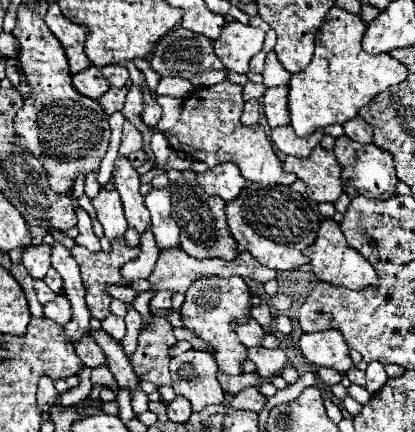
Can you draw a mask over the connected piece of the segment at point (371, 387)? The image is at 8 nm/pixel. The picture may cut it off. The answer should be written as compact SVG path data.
M380 362L368 364L368 368L366 368L366 390L370 394L378 392L386 384L386 380L388 380L388 374L384 370L384 364L380 364Z

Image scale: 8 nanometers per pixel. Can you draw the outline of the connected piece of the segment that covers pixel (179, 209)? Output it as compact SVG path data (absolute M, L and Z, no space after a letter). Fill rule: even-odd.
M184 170L184 176L176 180L176 192L172 194L172 216L180 226L180 238L182 238L182 250L188 256L194 258L222 258L222 260L234 260L240 256L238 244L232 238L232 232L228 228L228 220L224 214L226 202L216 198L214 206L210 204L210 196L202 192L202 188L196 182L196 174L192 170Z

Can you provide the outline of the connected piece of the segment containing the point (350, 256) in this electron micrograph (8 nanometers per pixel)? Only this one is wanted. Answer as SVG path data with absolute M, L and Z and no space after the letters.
M326 218L326 220L320 222L318 236L316 236L314 244L310 248L306 248L304 254L310 258L312 272L322 282L328 282L328 284L334 284L334 286L344 286L344 288L350 288L350 290L362 290L366 286L378 286L378 276L376 276L372 264L366 262L356 248L346 244L346 238L340 230L340 224L334 222L332 218Z

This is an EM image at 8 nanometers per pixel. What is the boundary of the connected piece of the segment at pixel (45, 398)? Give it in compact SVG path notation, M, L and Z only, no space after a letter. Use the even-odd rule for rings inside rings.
M40 376L40 382L38 382L38 406L40 406L40 410L48 412L48 408L54 402L54 396L56 396L56 388L52 384L52 378Z

